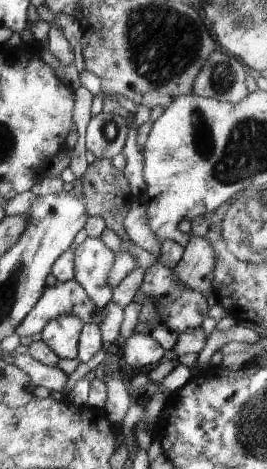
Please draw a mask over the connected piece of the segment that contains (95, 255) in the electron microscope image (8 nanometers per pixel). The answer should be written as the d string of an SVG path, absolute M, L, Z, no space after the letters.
M88 236L74 251L73 278L99 307L105 308L112 299L108 276L115 254L100 238Z

